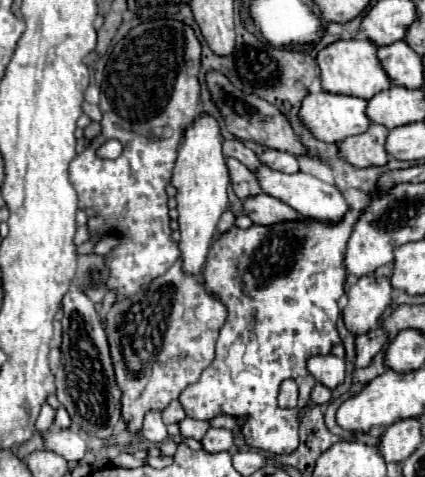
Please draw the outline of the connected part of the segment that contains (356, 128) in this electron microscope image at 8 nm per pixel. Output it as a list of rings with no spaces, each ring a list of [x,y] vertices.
[[[318,92],[318,94],[308,94],[302,100],[300,108],[300,118],[302,122],[312,130],[312,134],[322,140],[322,142],[342,142],[348,136],[362,134],[368,130],[372,120],[366,116],[366,104],[368,100],[358,98],[358,96],[346,96],[346,94],[332,94],[332,92]]]

